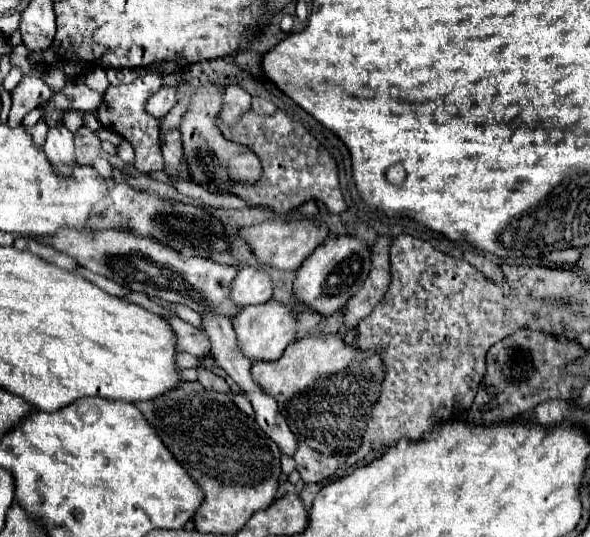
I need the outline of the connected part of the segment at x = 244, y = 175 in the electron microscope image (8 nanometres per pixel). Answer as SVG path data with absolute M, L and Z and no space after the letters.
M208 86L200 88L191 100L191 106L183 114L181 122L181 140L183 140L183 158L189 162L191 172L197 182L209 180L209 172L231 172L237 180L257 180L261 174L261 164L257 156L243 144L225 140L215 126L215 116L221 110L223 88Z

